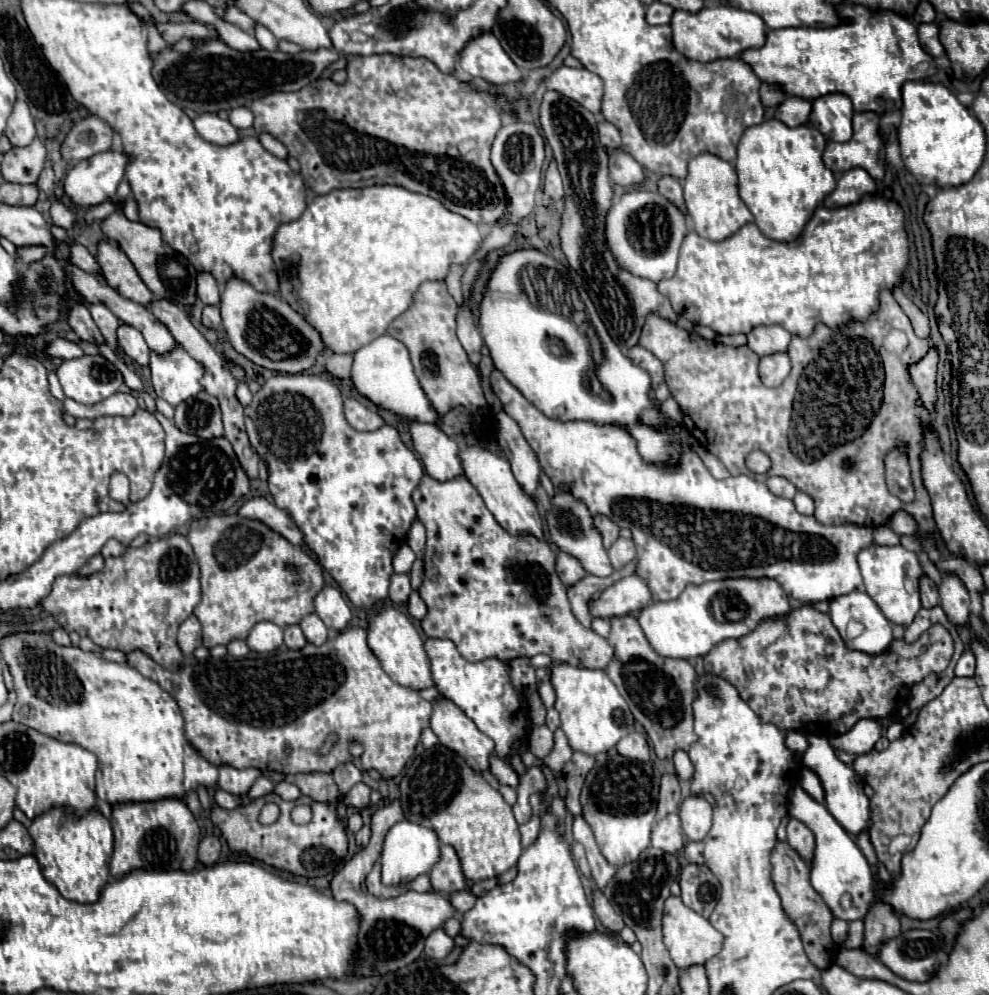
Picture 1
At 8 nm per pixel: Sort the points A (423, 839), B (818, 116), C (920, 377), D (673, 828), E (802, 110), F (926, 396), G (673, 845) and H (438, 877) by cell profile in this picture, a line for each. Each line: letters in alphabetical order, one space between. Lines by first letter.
A
B
C F
D G
E
H

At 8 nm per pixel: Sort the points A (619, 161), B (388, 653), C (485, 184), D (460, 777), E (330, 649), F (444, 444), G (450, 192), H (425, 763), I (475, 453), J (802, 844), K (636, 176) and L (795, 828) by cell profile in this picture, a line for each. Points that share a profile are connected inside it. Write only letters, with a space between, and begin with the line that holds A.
A K
B
C G
D H
E
F
I
J L

